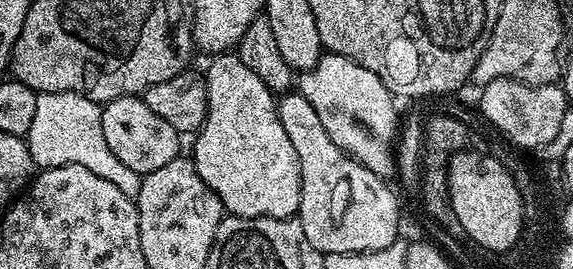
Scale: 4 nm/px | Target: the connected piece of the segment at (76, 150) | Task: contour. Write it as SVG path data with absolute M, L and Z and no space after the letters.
M74 92L40 93L35 102L35 119L31 121L27 137L29 153L38 169L78 164L91 170L91 174L99 174L99 178L111 182L111 186L116 186L127 194L127 198L136 201L142 173L123 166L123 162L111 154L111 146L107 146L107 138L103 138L101 110L102 105Z

